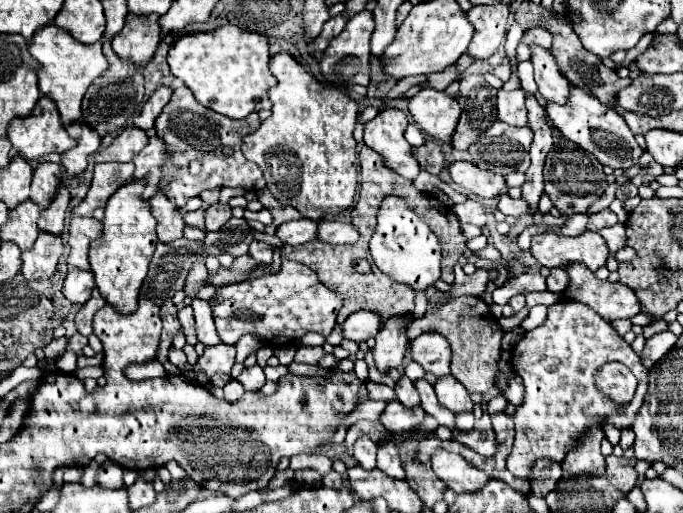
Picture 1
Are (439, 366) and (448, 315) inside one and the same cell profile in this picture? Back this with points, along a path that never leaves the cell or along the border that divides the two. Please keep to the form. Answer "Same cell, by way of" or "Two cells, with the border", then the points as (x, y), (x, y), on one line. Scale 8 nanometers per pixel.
Two cells, with the border (409, 342), (429, 332), (439, 333), (442, 337), (445, 337), (451, 349), (451, 373)

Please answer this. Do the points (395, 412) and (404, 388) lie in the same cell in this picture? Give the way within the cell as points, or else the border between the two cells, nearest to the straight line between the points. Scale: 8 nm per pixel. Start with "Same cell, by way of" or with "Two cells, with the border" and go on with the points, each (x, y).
Two cells, with the border (396, 400), (402, 403), (402, 405), (405, 405), (408, 409), (415, 409), (416, 407), (421, 406)

